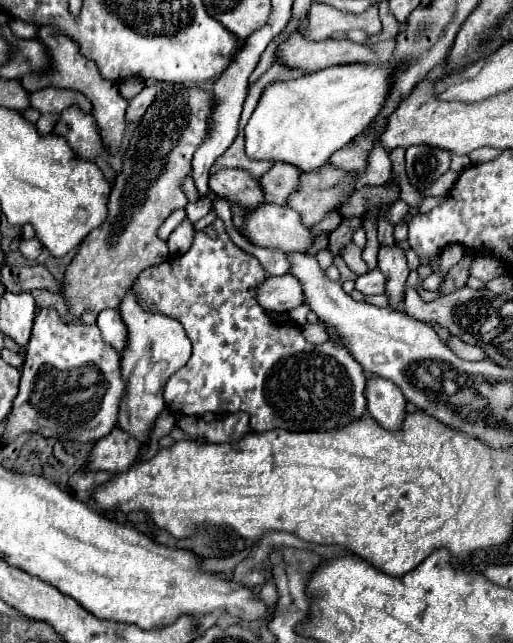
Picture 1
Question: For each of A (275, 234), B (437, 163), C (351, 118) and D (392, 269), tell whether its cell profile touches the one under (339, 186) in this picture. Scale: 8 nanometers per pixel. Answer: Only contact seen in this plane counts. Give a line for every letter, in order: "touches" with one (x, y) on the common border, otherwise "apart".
A: touches (299, 215)
B: apart
C: touches (316, 169)
D: apart

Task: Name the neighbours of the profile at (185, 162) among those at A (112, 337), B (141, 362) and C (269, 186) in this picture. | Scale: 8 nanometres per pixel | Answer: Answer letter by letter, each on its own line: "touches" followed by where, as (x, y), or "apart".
A: touches (107, 307)
B: touches (123, 298)
C: apart

